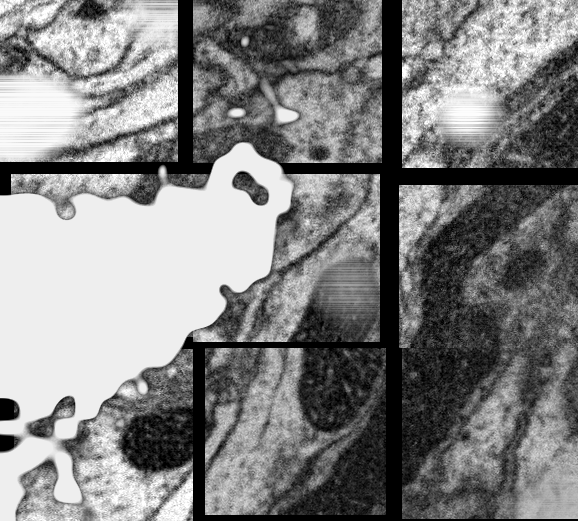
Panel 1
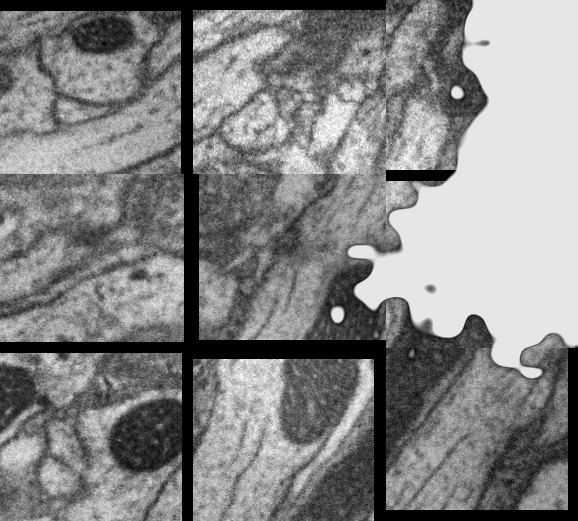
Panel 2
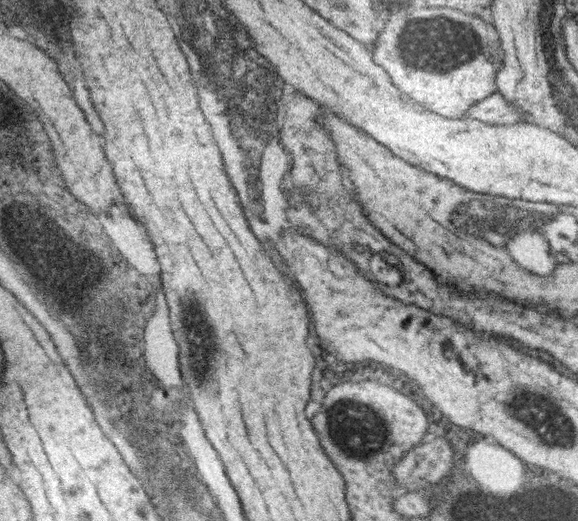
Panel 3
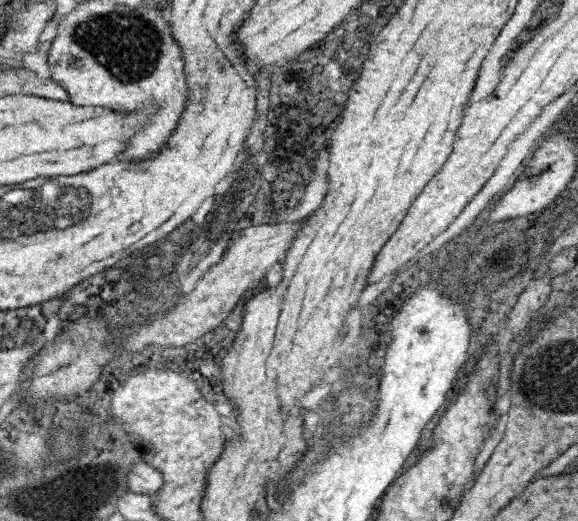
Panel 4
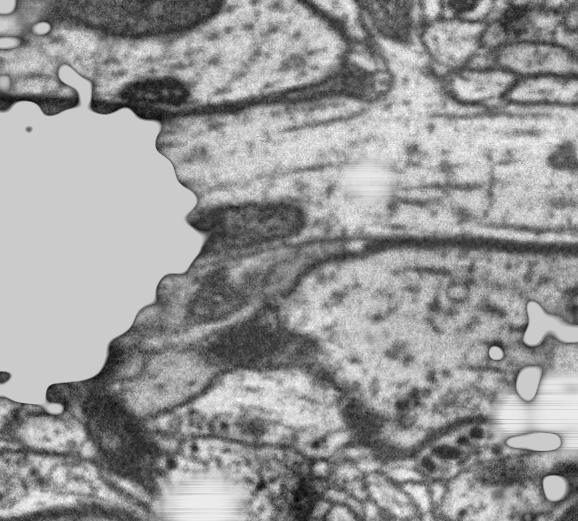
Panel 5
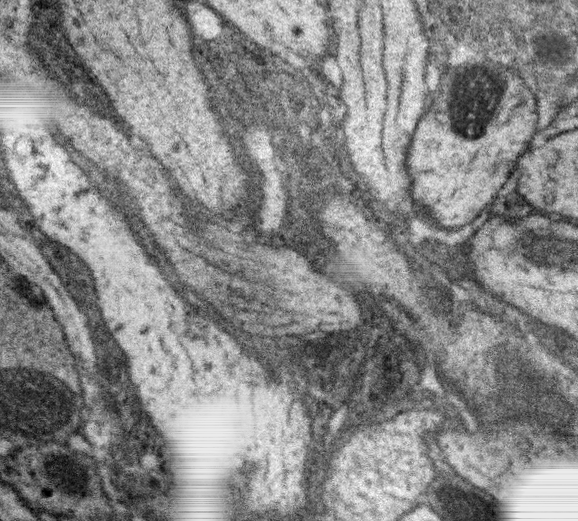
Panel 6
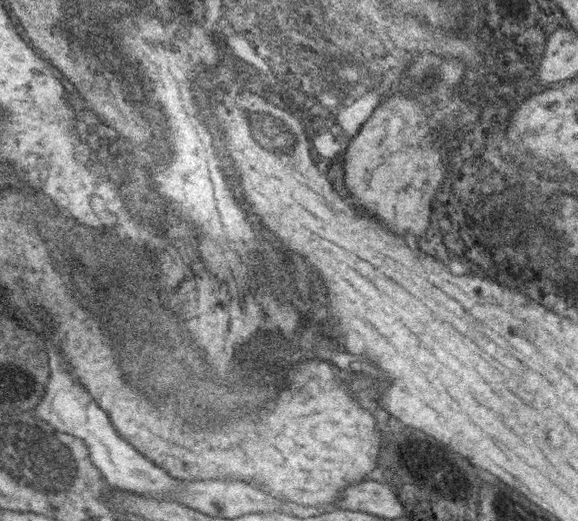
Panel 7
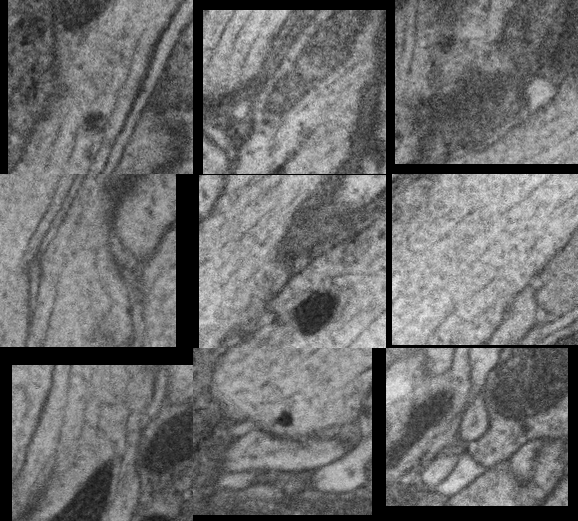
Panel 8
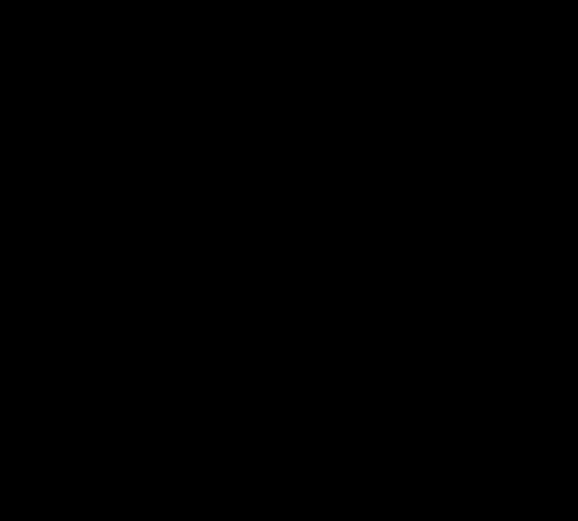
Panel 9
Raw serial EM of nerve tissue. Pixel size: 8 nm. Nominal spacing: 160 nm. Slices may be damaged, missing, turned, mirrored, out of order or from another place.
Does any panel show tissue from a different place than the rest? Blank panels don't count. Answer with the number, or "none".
5

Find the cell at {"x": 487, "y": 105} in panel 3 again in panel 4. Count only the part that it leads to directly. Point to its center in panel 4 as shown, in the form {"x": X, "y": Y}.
{"x": 20, "y": 81}

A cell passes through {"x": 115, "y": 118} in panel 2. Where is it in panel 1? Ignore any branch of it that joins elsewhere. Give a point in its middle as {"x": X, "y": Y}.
{"x": 170, "y": 92}

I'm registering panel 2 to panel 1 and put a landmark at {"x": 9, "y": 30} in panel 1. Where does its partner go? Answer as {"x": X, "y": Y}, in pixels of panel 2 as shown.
{"x": 12, "y": 52}

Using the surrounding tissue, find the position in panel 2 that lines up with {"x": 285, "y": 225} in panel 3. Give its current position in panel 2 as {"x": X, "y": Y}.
{"x": 263, "y": 217}

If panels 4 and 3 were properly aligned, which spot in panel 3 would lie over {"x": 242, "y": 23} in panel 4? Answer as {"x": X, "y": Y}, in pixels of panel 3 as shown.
{"x": 316, "y": 25}

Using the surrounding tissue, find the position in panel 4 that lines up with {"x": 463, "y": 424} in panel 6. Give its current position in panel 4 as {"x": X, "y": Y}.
{"x": 126, "y": 387}

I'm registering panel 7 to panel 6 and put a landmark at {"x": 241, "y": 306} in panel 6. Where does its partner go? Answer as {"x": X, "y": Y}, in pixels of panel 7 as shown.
{"x": 210, "y": 283}

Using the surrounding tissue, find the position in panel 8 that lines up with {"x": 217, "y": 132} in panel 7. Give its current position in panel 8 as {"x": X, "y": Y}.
{"x": 337, "y": 95}

